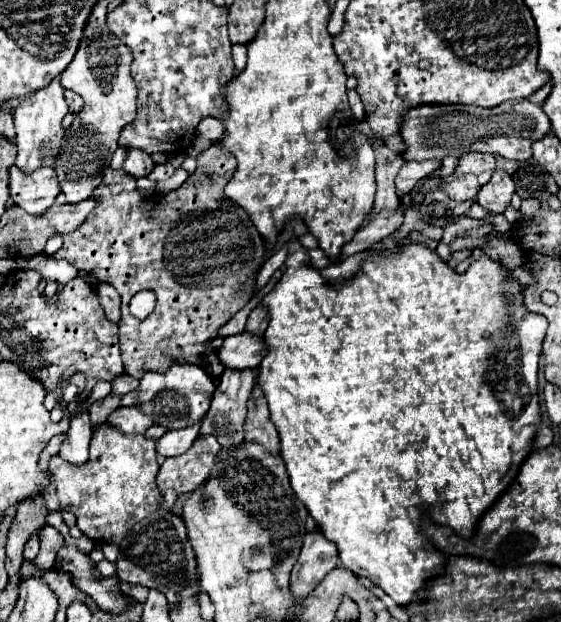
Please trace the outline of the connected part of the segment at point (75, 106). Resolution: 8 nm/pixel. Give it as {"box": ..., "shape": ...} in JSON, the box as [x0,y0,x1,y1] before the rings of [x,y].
{"box":[64,89,82,121],"shape":[[[65,89],[64,95],[66,98],[66,101],[68,101],[68,107],[70,107],[70,115],[66,117],[66,121],[72,121],[72,117],[82,109],[82,97],[80,95],[76,95],[73,91],[70,91],[69,89]]]}

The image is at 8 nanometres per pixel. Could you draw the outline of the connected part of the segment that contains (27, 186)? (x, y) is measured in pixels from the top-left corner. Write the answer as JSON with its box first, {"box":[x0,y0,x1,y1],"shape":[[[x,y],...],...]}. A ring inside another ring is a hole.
{"box":[10,165,60,215],"shape":[[[16,165],[10,167],[12,201],[30,215],[44,215],[54,205],[60,185],[52,167],[42,167],[34,173],[22,173]]]}

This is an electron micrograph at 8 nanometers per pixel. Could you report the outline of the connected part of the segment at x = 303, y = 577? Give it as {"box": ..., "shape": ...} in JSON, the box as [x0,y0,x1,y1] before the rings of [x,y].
{"box":[292,527,340,599],"shape":[[[316,527],[306,533],[300,557],[292,569],[292,595],[296,599],[306,597],[314,591],[314,587],[340,563],[338,549],[332,541],[328,541],[322,531]]]}

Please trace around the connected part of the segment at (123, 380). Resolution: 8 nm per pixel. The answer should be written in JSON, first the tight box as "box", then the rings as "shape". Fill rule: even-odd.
{"box":[112,375,138,395],"shape":[[[122,375],[122,377],[118,377],[114,383],[112,383],[112,393],[116,393],[116,395],[126,395],[126,393],[130,393],[130,391],[136,391],[138,389],[138,379],[134,379],[134,377],[130,377],[130,375]]]}

